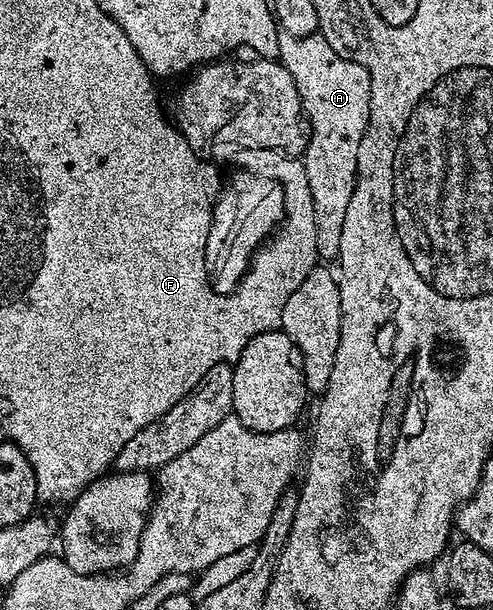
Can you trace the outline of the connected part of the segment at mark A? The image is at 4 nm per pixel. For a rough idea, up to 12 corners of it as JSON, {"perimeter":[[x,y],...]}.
{"perimeter":[[279,35],[309,128],[318,258],[338,260],[371,72]]}

